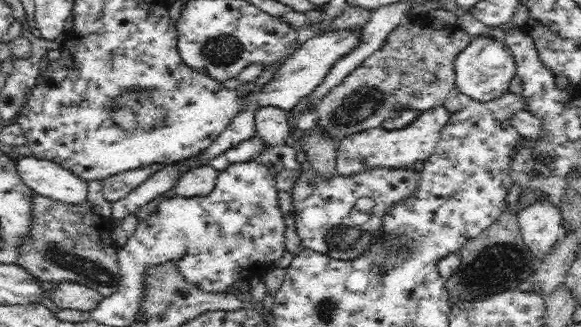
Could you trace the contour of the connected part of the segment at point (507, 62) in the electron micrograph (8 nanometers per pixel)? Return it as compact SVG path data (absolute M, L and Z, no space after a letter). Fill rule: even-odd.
M487 36L470 37L467 46L456 54L453 60L455 88L473 100L487 101L497 98L508 90L509 82L516 74L516 66L511 49L504 41Z

